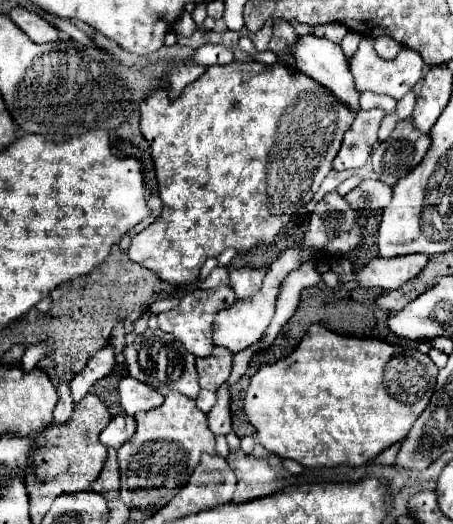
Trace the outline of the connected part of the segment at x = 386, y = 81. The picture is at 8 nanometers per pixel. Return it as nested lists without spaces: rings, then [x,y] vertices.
[[[362,37],[362,41],[360,41],[356,53],[350,57],[348,65],[354,75],[354,87],[360,95],[366,91],[372,91],[378,95],[390,95],[394,99],[402,99],[424,77],[424,59],[420,57],[420,53],[416,53],[414,49],[408,49],[408,47],[402,47],[400,53],[396,55],[396,59],[386,61],[376,55],[370,37]]]

